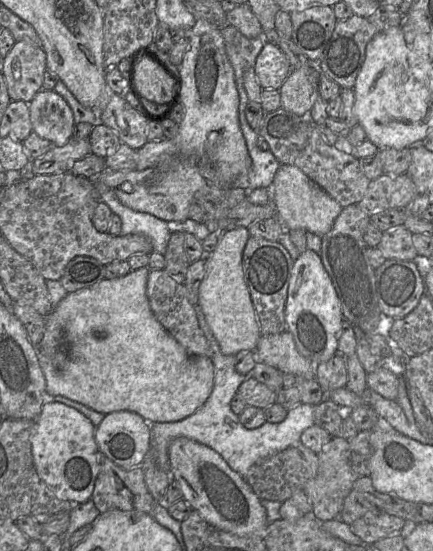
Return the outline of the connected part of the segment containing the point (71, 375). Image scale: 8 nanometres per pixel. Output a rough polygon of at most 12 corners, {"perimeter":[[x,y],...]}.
{"perimeter":[[149,267],[53,308],[64,367],[50,395],[149,425],[182,420],[214,385],[156,319]]}

